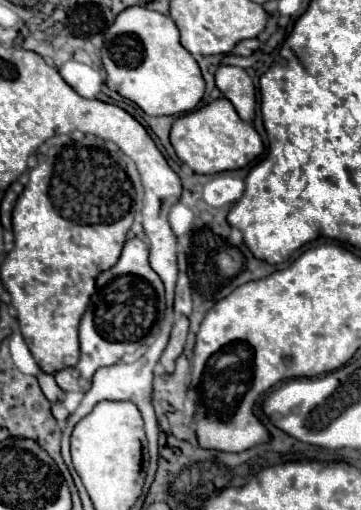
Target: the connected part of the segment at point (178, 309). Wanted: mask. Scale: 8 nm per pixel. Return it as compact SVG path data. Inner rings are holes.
M179 274L179 280L177 280L177 290L175 290L175 314L185 314L189 316L191 314L191 286L189 286L189 278L187 274Z

